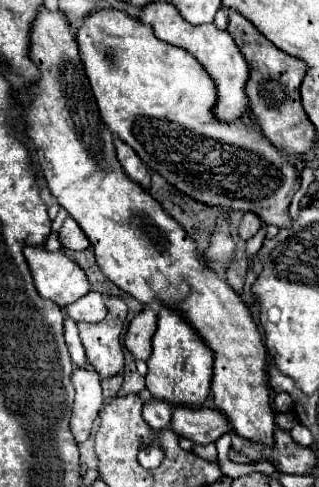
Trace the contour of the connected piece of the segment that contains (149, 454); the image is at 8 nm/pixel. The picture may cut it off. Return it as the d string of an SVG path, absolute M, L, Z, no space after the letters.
M149 442L149 444L141 444L139 448L139 464L143 468L157 468L163 462L163 448L157 442Z

